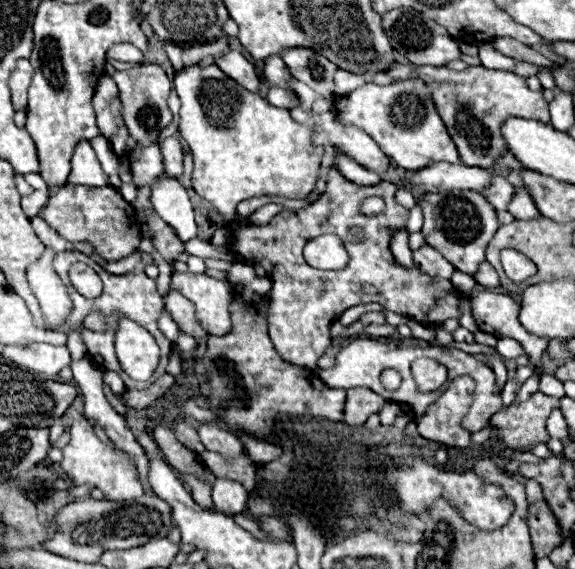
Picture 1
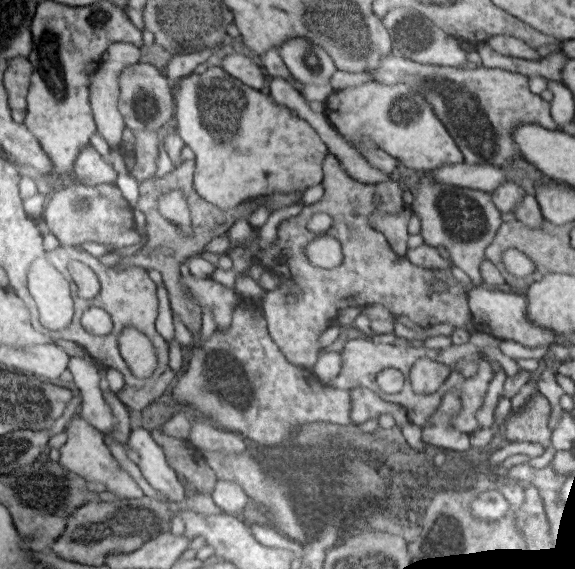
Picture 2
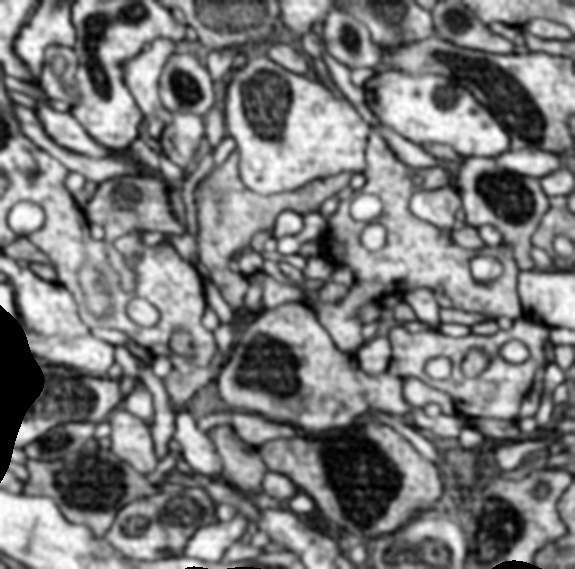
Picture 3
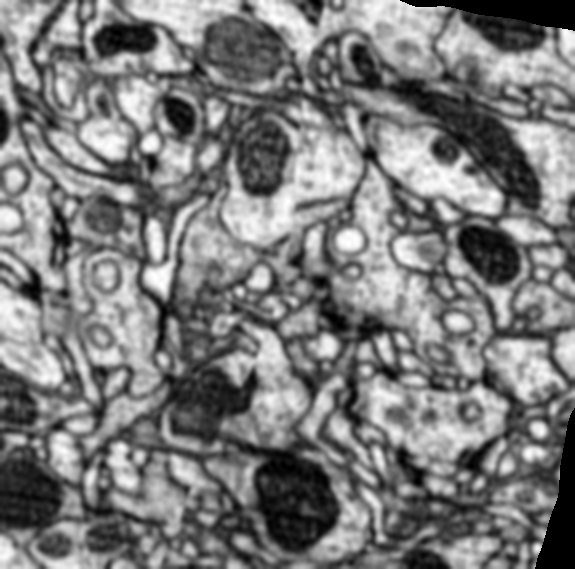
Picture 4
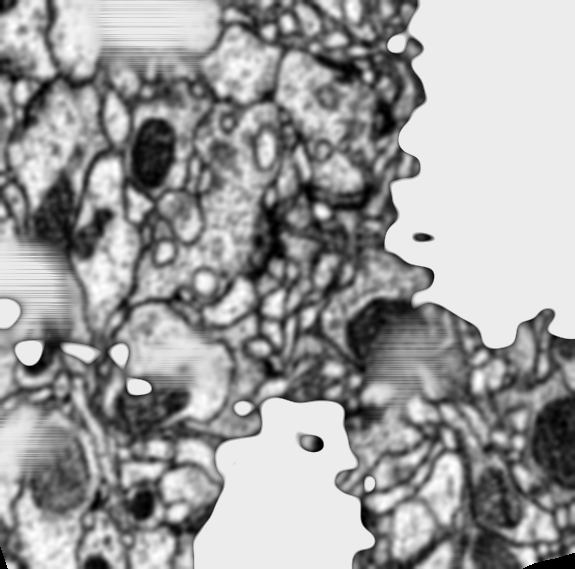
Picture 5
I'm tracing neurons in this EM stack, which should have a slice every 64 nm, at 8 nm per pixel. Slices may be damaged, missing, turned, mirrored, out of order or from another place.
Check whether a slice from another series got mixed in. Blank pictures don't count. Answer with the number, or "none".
none

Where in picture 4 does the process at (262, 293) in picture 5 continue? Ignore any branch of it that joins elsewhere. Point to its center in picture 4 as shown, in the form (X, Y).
(305, 322)

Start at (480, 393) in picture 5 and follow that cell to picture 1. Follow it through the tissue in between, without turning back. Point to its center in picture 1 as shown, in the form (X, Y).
(268, 565)

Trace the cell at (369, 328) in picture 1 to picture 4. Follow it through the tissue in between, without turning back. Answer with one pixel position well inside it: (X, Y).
(386, 351)

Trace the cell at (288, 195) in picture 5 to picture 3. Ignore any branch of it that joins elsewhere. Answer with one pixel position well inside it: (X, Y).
(447, 316)

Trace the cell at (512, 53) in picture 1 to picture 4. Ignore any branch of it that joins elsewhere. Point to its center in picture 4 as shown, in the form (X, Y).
(548, 93)

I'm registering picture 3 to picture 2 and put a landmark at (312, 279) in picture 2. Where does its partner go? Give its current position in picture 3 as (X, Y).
(358, 267)

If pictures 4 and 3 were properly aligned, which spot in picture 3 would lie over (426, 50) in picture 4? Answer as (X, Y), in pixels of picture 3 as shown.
(407, 5)

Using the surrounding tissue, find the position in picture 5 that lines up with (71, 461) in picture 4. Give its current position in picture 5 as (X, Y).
(514, 412)

